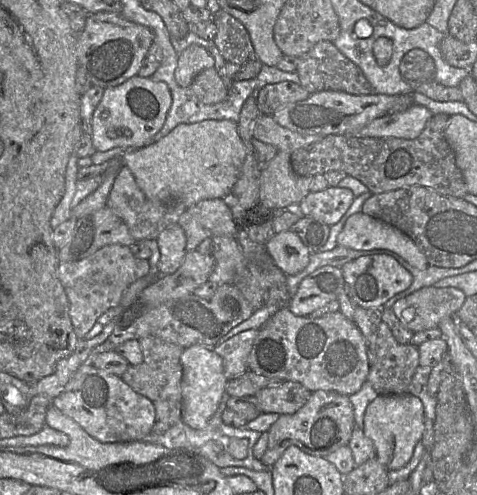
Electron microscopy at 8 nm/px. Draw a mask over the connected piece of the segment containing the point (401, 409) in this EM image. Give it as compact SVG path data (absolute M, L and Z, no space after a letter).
M411 394L378 395L365 409L363 432L374 445L374 457L388 470L398 470L411 459L424 431L423 405Z

